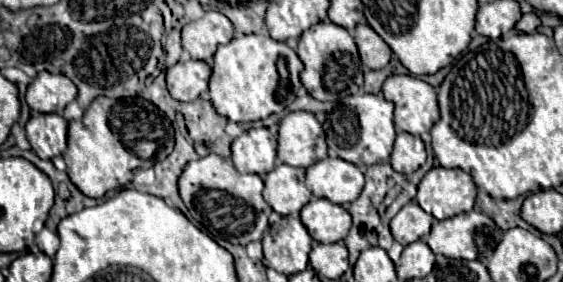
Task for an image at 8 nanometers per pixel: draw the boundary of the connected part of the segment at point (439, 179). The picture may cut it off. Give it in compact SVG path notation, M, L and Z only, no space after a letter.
M432 167L418 183L418 205L436 219L448 219L474 207L476 185L462 169Z

